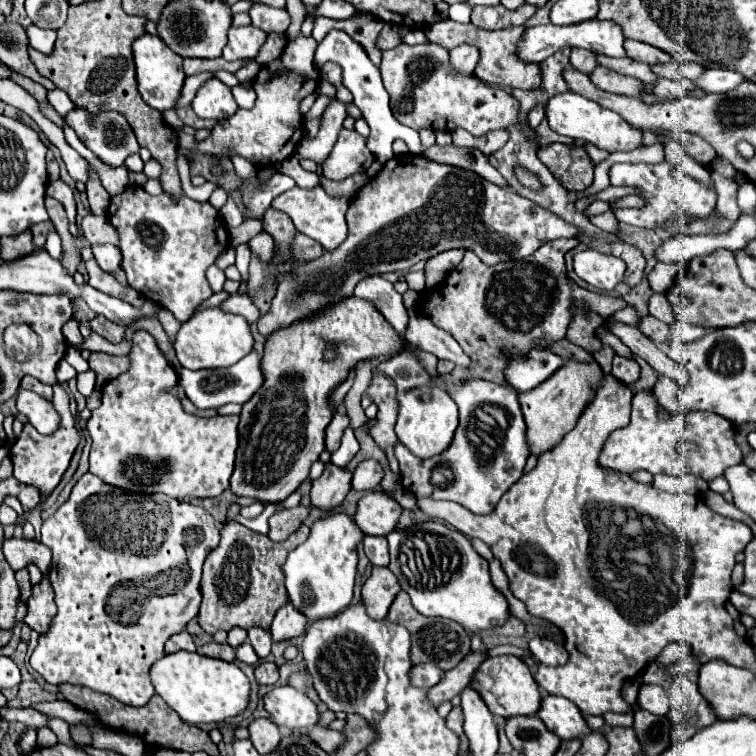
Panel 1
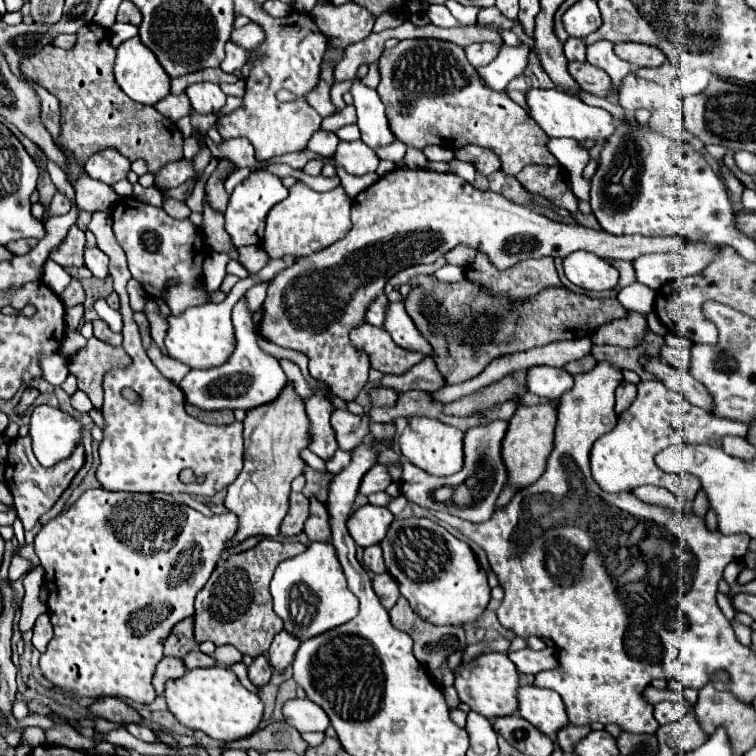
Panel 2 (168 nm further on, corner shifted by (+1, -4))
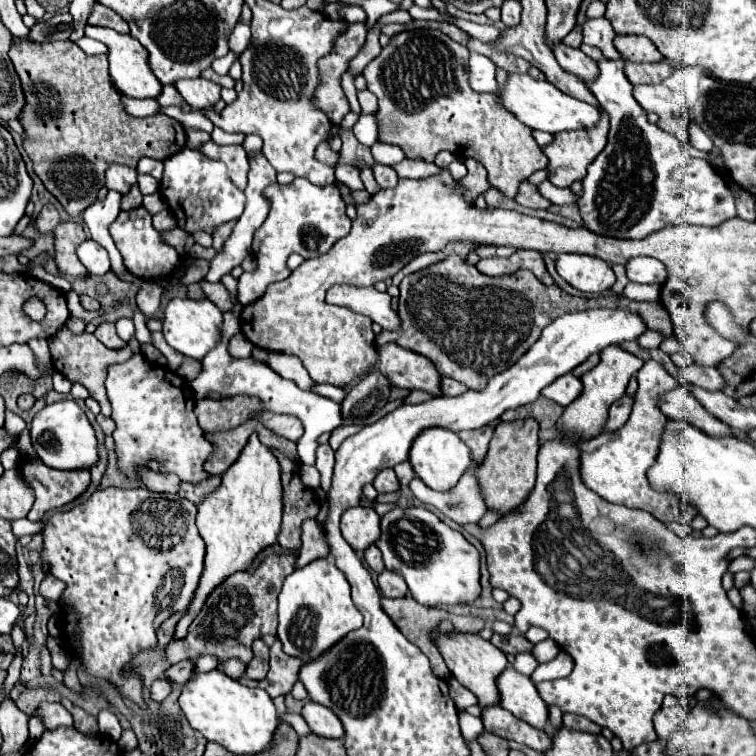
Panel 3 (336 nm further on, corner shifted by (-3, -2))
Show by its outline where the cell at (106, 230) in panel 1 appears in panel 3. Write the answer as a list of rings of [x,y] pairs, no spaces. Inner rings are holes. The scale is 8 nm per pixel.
[[[133,305],[133,323],[135,323],[135,337],[141,341],[141,343],[151,343],[151,337],[149,337],[149,329],[145,325],[145,317],[141,313],[139,307]]]

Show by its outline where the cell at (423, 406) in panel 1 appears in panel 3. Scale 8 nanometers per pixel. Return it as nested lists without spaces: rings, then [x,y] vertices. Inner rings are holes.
[[[431,427],[431,429],[423,429],[419,433],[419,437],[413,441],[411,451],[409,451],[409,461],[411,461],[417,477],[423,479],[425,485],[429,485],[431,489],[445,491],[445,489],[457,485],[459,477],[465,473],[467,465],[471,463],[471,453],[467,449],[467,445],[459,439],[457,433],[447,431],[443,427]]]

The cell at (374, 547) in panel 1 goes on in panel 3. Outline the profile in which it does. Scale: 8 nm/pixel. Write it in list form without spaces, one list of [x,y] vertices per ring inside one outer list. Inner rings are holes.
[[[371,545],[371,547],[367,547],[365,549],[365,561],[367,561],[367,565],[373,569],[373,571],[377,571],[377,573],[381,573],[383,569],[385,569],[385,565],[383,565],[383,559],[381,559],[381,551],[377,549],[377,545]]]

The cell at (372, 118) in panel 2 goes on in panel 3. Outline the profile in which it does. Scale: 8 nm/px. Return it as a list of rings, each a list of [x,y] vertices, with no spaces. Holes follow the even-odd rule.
[[[377,113],[361,115],[353,127],[353,133],[363,145],[371,147],[377,141]]]

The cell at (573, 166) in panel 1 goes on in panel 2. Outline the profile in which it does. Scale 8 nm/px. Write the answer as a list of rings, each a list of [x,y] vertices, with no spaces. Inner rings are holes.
[[[527,165],[515,177],[519,177],[521,185],[531,195],[541,195],[541,197],[549,199],[555,207],[563,207],[569,213],[577,211],[577,197],[571,191],[569,175],[563,167]]]

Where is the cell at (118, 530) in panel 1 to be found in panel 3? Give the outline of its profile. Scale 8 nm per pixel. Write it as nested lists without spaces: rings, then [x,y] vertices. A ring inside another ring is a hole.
[[[107,487],[95,491],[81,505],[55,513],[43,529],[41,561],[47,561],[51,575],[67,585],[61,595],[61,627],[67,647],[75,645],[77,657],[91,677],[113,683],[121,695],[141,709],[147,709],[143,679],[131,669],[131,661],[141,651],[155,649],[157,629],[165,619],[189,609],[203,575],[205,543],[197,531],[195,517],[197,505],[179,495],[155,493],[145,487]]]

